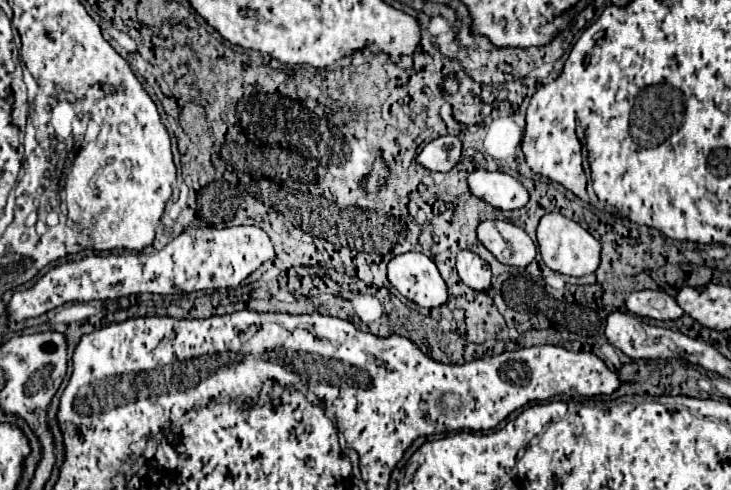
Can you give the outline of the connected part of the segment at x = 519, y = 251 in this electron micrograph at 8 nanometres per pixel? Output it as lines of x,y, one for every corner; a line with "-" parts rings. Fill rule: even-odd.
486,220
478,226
478,240
502,262
510,266
528,266
536,256
532,238
518,226
504,220

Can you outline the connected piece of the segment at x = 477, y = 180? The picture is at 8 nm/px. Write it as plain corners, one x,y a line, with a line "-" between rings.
474,170
468,176
468,186
476,198
482,198
500,210
518,210
530,200
530,192
522,182
504,172

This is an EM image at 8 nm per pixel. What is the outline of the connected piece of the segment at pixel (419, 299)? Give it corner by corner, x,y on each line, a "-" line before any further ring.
406,252
388,264
390,284
422,308
438,308
448,302
448,288
436,264
422,252

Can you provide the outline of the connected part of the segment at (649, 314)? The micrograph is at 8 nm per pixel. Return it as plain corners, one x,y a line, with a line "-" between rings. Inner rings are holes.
660,290
632,292
630,298
626,300
626,308
632,314
638,314
642,318
652,318
652,320
662,320
662,322
678,320
680,316
684,316
684,310
678,306
676,298

